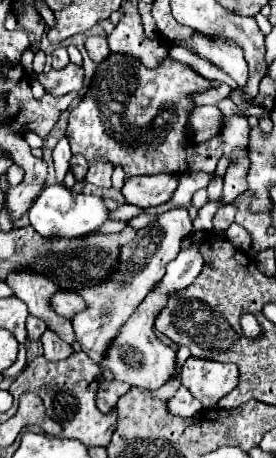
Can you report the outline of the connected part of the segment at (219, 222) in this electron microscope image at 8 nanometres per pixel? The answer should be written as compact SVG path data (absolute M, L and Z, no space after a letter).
M228 204L222 210L218 210L216 216L214 216L214 228L218 228L218 230L224 232L234 222L234 214L236 214L236 208L232 204Z

